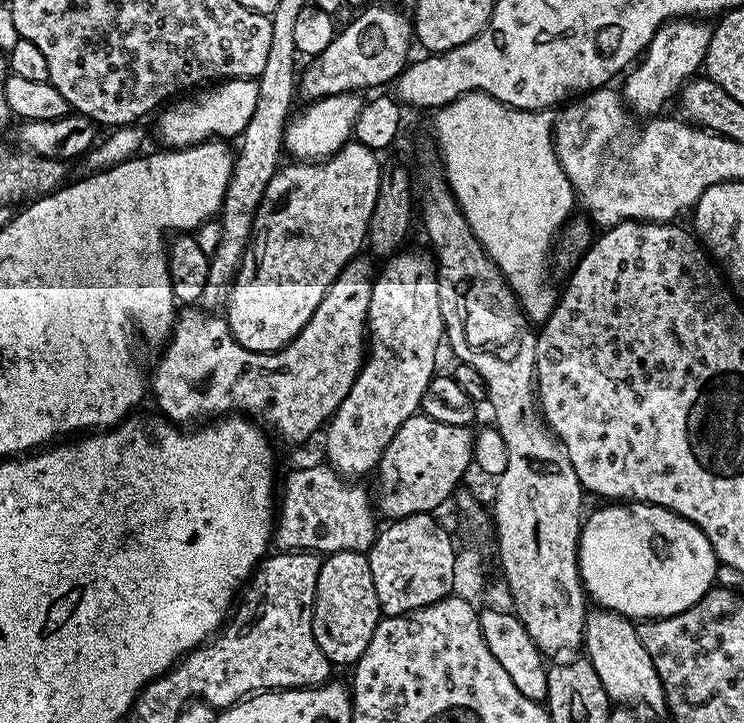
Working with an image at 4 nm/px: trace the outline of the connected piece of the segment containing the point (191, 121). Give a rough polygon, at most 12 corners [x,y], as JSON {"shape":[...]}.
{"shape":[[255,79],[173,99],[155,117],[165,149],[239,137]]}

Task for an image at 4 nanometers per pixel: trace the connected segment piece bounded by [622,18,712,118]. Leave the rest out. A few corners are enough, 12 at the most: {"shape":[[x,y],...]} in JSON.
{"shape":[[669,20],[623,77],[643,118],[704,68],[712,28]]}

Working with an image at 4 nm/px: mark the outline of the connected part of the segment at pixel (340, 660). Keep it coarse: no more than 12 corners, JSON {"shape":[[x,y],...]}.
{"shape":[[363,552],[325,555],[312,629],[355,665],[381,618]]}

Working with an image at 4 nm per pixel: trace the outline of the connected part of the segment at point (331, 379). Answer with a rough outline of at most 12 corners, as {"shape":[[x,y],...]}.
{"shape":[[357,254],[280,352],[181,307],[150,396],[172,422],[247,414],[288,444],[364,364]]}

